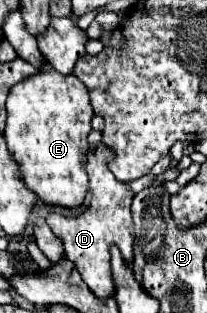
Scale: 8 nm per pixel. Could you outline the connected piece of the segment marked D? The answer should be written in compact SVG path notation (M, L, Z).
M98 143L94 151L88 149L86 173L90 177L90 207L86 207L80 215L68 217L68 219L60 213L50 213L46 217L50 229L64 241L66 257L74 263L84 283L98 297L110 297L114 293L114 283L110 273L110 245L118 245L122 251L122 257L130 263L132 243L134 243L134 223L130 213L130 203L134 193L128 183L118 181L110 173L108 169L110 161L112 161L112 149L104 147L104 143Z

